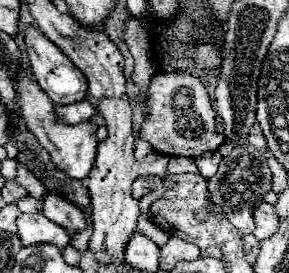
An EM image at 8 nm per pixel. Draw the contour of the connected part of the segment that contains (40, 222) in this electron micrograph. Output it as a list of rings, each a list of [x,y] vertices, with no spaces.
[[[37,212],[37,214],[21,214],[17,218],[17,236],[21,238],[21,242],[25,246],[27,244],[37,244],[37,242],[49,242],[49,244],[59,246],[61,250],[71,240],[63,226],[47,220],[41,212]]]

